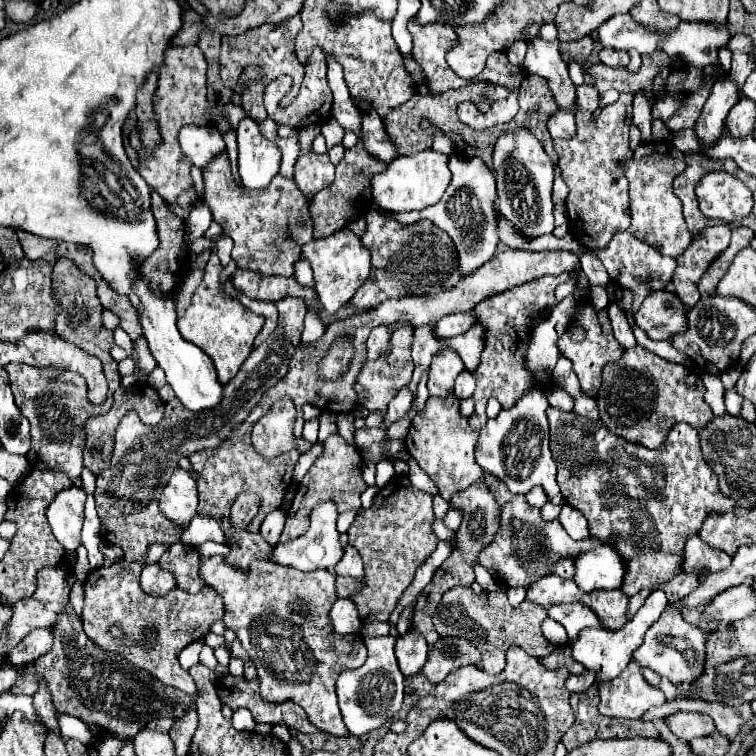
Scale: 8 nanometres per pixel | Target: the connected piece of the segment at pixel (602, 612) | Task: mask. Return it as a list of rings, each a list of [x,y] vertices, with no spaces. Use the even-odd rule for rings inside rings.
[[[620,589],[592,593],[592,610],[600,617],[605,630],[620,629],[627,623],[627,606],[628,597]]]

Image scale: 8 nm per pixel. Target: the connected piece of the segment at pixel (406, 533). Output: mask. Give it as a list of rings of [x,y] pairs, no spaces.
[[[396,475],[386,487],[378,491],[374,505],[366,509],[362,517],[356,517],[356,521],[350,525],[348,541],[362,555],[366,579],[364,589],[350,599],[356,603],[364,623],[372,623],[374,619],[388,621],[398,599],[412,583],[418,565],[422,565],[436,549],[438,537],[432,533],[432,521],[432,495],[412,487],[408,477]]]

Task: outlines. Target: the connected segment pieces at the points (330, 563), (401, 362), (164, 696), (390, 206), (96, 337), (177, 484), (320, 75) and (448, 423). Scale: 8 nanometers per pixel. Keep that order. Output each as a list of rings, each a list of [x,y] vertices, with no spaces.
[[[332,503],[316,505],[316,509],[312,511],[312,517],[310,517],[308,533],[304,533],[304,537],[298,537],[296,541],[278,543],[276,553],[272,553],[272,559],[276,563],[282,563],[282,565],[292,565],[300,571],[332,569],[340,561],[340,557],[344,555],[344,549],[340,545],[340,533],[336,529],[336,519],[338,519],[338,513],[336,513],[336,507]]]
[[[404,325],[392,333],[390,351],[386,357],[364,363],[364,369],[360,371],[360,377],[356,379],[356,393],[360,397],[362,407],[366,407],[368,411],[384,411],[388,407],[388,403],[396,397],[396,393],[412,381],[412,371],[414,371],[414,363],[410,357],[412,339],[414,339],[414,327]]]
[[[72,607],[64,611],[64,617],[52,627],[52,631],[54,647],[44,657],[40,657],[40,661],[18,669],[18,679],[10,689],[12,693],[32,695],[36,691],[36,677],[44,677],[50,683],[52,701],[60,713],[74,715],[120,739],[126,735],[134,737],[152,719],[168,717],[176,721],[184,717],[190,705],[200,697],[200,693],[192,697],[176,687],[162,685],[156,677],[136,669],[120,655],[106,655],[86,637]]]
[[[426,149],[416,155],[402,155],[394,159],[384,173],[378,173],[372,177],[372,195],[374,201],[392,213],[402,213],[402,211],[420,211],[428,205],[434,205],[442,199],[446,193],[448,185],[452,181],[452,171],[448,169],[448,155],[436,153],[432,149]]]
[[[60,257],[54,265],[54,271],[52,271],[52,285],[56,289],[56,297],[60,297],[60,305],[62,305],[62,311],[60,311],[60,317],[58,317],[58,323],[56,323],[56,333],[62,335],[62,339],[66,339],[66,341],[76,343],[86,353],[94,353],[104,365],[104,373],[106,373],[108,387],[110,387],[108,397],[104,401],[104,413],[106,413],[112,405],[112,393],[120,387],[120,379],[114,379],[114,377],[118,377],[118,363],[110,355],[110,349],[114,345],[112,331],[108,331],[102,323],[92,321],[94,315],[102,313],[102,303],[96,295],[96,283],[92,281],[92,277],[88,277],[84,271],[80,271],[74,265],[74,261],[70,261],[66,257]]]
[[[176,469],[160,497],[162,515],[170,519],[174,525],[184,527],[196,515],[196,507],[198,507],[196,481],[190,477],[188,471]]]
[[[316,49],[306,65],[306,77],[302,81],[298,97],[286,109],[274,109],[268,113],[270,119],[290,125],[304,127],[308,123],[326,123],[332,109],[332,91],[326,79],[326,57]]]
[[[448,395],[446,399],[434,399],[430,397],[426,403],[426,409],[418,413],[412,419],[410,431],[404,439],[406,451],[418,461],[420,469],[436,483],[440,489],[440,495],[444,501],[450,503],[452,495],[458,491],[464,491],[476,481],[484,479],[484,469],[474,459],[474,445],[478,439],[478,433],[470,429],[468,419],[458,413],[460,401],[456,397]]]

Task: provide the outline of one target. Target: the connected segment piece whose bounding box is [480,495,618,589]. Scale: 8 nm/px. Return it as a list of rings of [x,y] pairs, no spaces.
[[[514,495],[512,501],[508,501],[502,507],[502,517],[500,517],[500,529],[494,537],[494,541],[482,549],[480,553],[480,565],[488,569],[488,573],[502,585],[506,587],[524,587],[528,589],[532,583],[538,579],[552,575],[554,565],[560,559],[572,559],[582,553],[588,553],[600,545],[610,545],[616,543],[618,537],[610,535],[608,539],[598,539],[598,537],[588,537],[582,541],[574,541],[566,529],[562,527],[560,519],[554,521],[544,521],[540,509],[530,507],[524,495]]]

